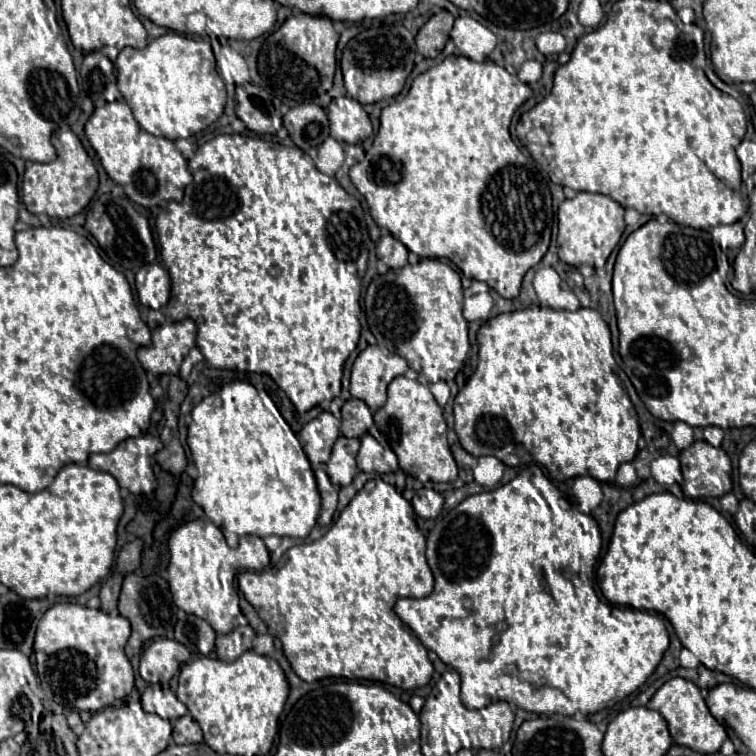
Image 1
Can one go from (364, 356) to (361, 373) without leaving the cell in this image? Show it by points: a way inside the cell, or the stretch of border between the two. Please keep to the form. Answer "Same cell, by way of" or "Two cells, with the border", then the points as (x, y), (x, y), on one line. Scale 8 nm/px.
Same cell, by way of (361, 365)

